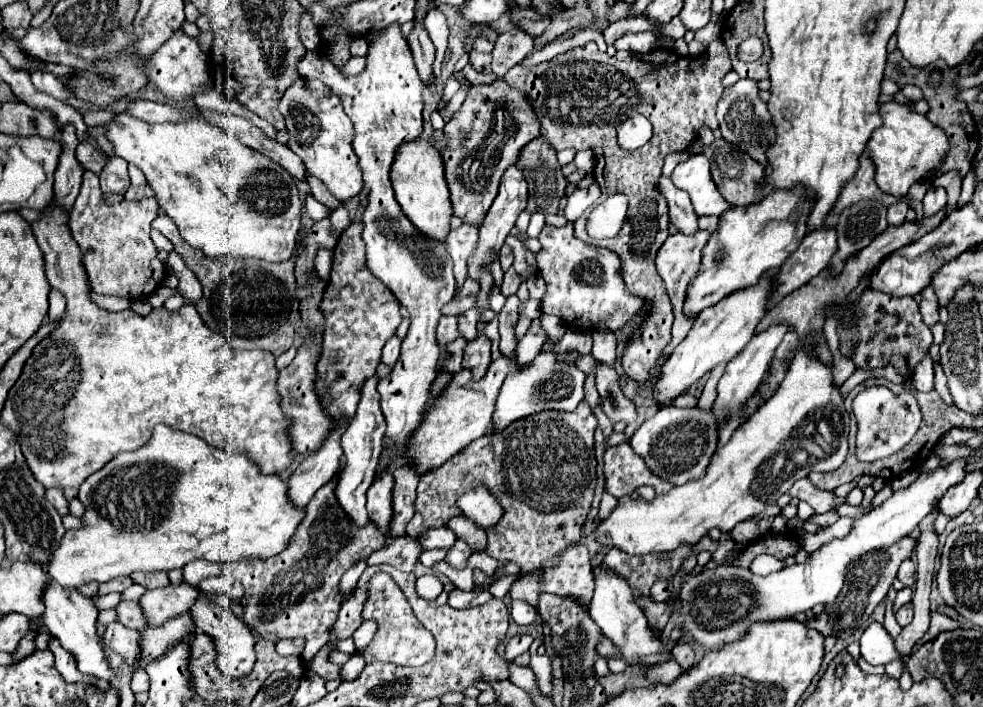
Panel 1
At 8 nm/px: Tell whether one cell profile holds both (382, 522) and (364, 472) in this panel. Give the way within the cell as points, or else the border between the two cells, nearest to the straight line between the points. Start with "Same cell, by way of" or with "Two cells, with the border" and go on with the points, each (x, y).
Two cells, with the border (371, 523), (372, 520), (370, 520), (366, 508), (366, 494), (368, 488), (373, 484), (377, 473)

